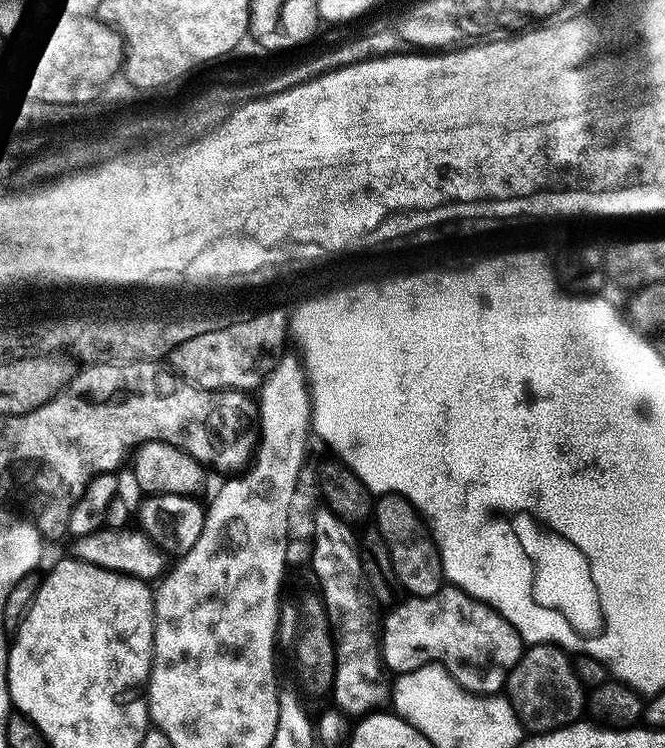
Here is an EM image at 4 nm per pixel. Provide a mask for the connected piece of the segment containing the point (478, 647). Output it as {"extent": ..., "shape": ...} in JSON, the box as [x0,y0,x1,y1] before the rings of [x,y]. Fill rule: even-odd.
{"extent":[379,586,526,696],"shape":[[[451,586],[433,596],[402,600],[387,609],[388,617],[383,617],[379,629],[380,657],[389,673],[413,672],[433,663],[442,665],[467,692],[491,696],[507,685],[510,670],[520,661],[526,645],[502,614]]]}

